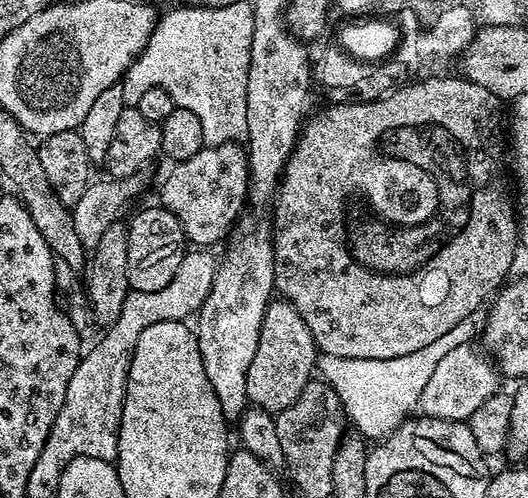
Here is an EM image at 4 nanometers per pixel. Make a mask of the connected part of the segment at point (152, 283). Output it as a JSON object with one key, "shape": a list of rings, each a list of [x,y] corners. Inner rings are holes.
{"shape":[[[160,204],[141,210],[133,219],[128,219],[127,229],[127,276],[130,290],[139,292],[159,292],[159,288],[167,288],[171,284],[171,276],[175,276],[175,268],[185,259],[187,239],[179,220],[170,210]]]}

